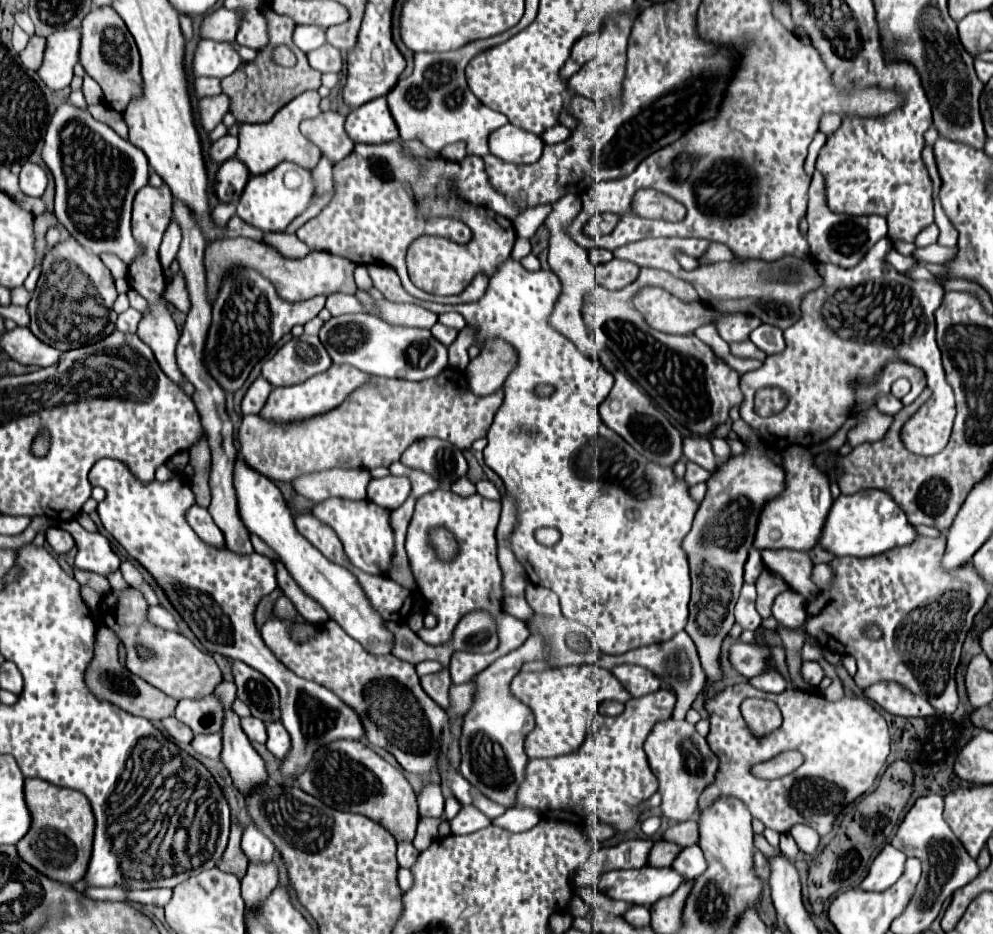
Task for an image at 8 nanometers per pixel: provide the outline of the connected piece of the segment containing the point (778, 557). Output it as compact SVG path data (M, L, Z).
M763 550L763 562L769 570L783 576L783 580L795 588L805 600L815 596L819 590L811 582L813 562L807 552L795 550Z

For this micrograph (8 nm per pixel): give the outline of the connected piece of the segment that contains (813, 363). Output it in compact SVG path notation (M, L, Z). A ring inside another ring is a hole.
M879 240L879 244L875 244L867 252L867 256L849 270L833 264L819 264L817 270L823 278L823 286L803 296L801 320L785 332L787 348L781 354L767 356L759 370L741 376L741 390L745 396L741 404L741 418L757 432L761 440L765 439L762 442L767 446L781 451L791 445L815 446L829 440L847 422L847 406L851 406L851 398L855 398L855 394L851 394L851 382L871 382L871 378L879 374L879 366L883 366L883 362L889 362L891 358L899 358L899 362L911 362L913 366L921 368L927 374L927 386L933 390L933 396L927 400L927 404L923 404L903 426L903 446L909 452L921 456L937 454L947 446L956 416L956 403L953 389L945 380L941 352L935 342L935 310L941 306L945 290L937 280L917 281L899 276L899 272L885 262L885 254L891 248L891 240ZM767 386L779 386L781 390L785 390L789 404L783 412L761 418L753 410L753 396L757 390Z

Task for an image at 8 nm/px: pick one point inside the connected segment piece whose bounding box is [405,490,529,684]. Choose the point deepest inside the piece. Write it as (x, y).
(469, 582)

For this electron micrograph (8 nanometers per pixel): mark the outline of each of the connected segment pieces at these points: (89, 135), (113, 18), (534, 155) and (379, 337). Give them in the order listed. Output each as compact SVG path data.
M65 102L59 106L47 124L45 144L41 152L43 162L51 170L55 178L55 216L67 228L67 232L89 252L93 254L115 254L125 266L131 266L133 258L143 254L143 248L131 236L131 204L139 188L147 184L149 164L147 156L133 146L129 140L123 140L117 132L113 132L107 124L95 120L87 110L75 108Z
M93 6L91 12L81 22L81 48L79 62L85 72L103 88L107 104L123 112L133 96L141 92L141 76L139 76L139 52L131 32L125 22L115 14L111 6Z
M505 124L489 136L489 152L503 162L533 164L541 158L543 140L513 124Z
M345 314L323 324L319 338L335 364L351 364L365 374L423 380L447 368L447 348L427 328L391 326L371 314Z

